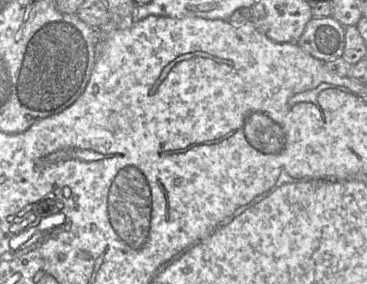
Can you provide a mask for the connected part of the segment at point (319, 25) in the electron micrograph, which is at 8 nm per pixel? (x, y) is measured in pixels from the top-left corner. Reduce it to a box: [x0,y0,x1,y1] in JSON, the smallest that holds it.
[298,16,345,62]

